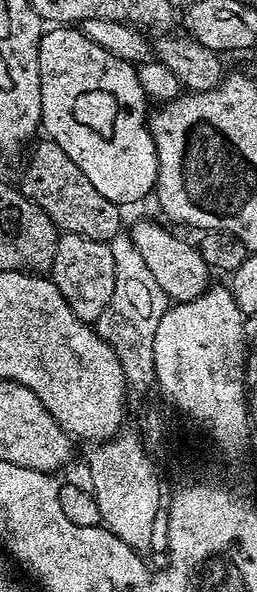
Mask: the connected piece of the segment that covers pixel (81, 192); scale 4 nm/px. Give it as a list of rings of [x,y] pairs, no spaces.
[[[49,137],[43,138],[43,143],[37,143],[33,144],[34,152],[22,171],[22,194],[40,209],[44,209],[44,213],[48,213],[59,232],[71,231],[101,243],[115,239],[123,230],[123,208],[108,201],[108,197],[103,197],[92,185],[92,181],[88,181],[88,177],[80,173],[76,161],[72,161],[72,157],[68,157],[68,153],[60,149],[60,145],[53,143]]]

